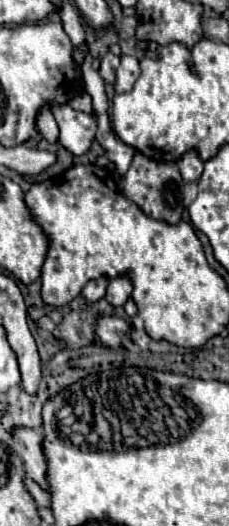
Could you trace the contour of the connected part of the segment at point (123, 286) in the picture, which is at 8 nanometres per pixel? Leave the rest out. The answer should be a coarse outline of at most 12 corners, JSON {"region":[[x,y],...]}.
{"region":[[125,277],[109,281],[105,299],[123,307],[131,297],[131,281]]}

